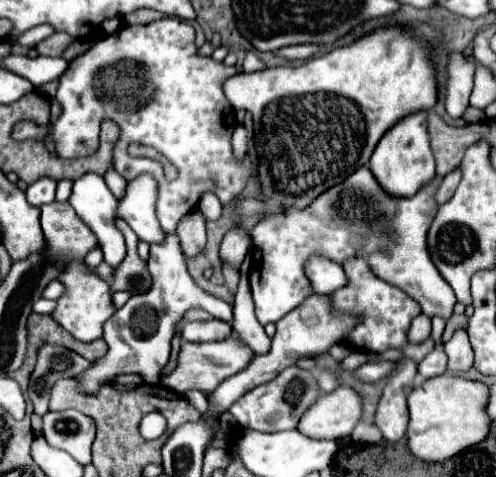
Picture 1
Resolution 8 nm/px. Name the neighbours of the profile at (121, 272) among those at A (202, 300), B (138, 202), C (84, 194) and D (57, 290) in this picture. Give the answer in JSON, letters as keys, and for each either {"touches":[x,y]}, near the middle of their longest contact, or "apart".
{"A":{"touches":[148,285]},"B":{"touches":[129,227]},"C":{"touches":[124,242]},"D":"apart"}

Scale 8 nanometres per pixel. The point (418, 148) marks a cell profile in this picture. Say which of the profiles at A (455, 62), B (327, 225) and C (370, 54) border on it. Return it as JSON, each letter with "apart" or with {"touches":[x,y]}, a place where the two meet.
{"A":"apart","B":{"touches":[390,195]},"C":{"touches":[389,129]}}

